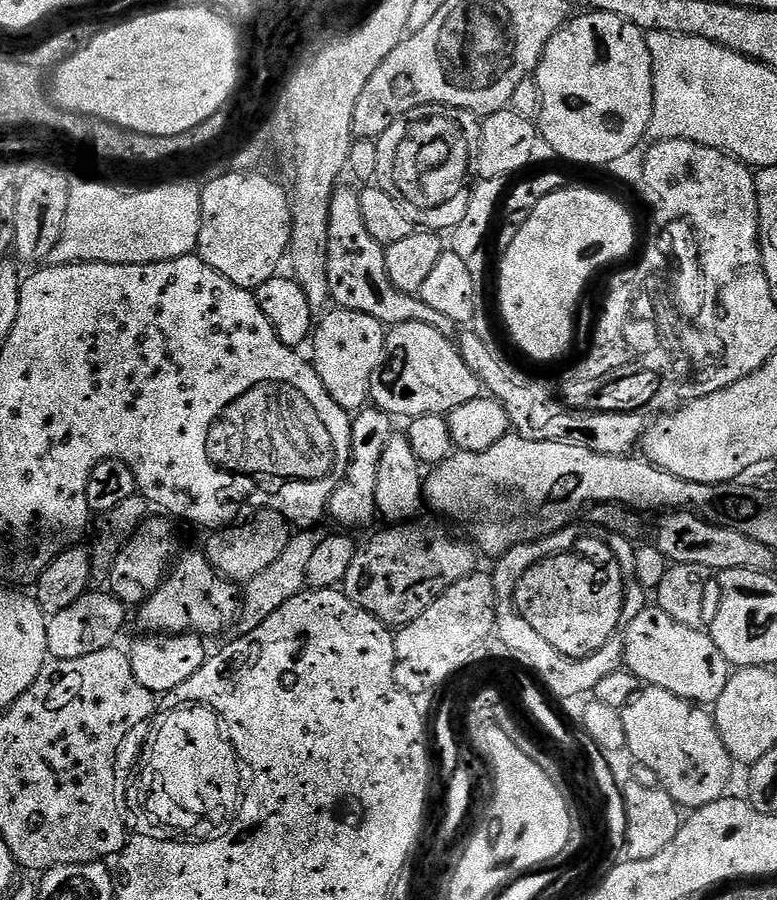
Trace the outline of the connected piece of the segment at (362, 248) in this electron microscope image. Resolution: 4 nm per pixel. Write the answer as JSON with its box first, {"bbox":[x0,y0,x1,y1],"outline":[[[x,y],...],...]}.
{"bbox":[328,187,458,337],"outline":[[[337,187],[330,206],[330,242],[328,243],[331,303],[346,310],[370,314],[385,326],[417,320],[434,326],[434,330],[438,330],[444,336],[455,337],[458,325],[450,322],[450,318],[438,314],[438,310],[430,310],[430,306],[423,304],[416,296],[407,296],[393,286],[390,282],[390,274],[386,270],[385,251],[385,245],[370,238],[366,230],[366,222],[362,222],[362,202],[359,191],[355,187],[353,189]]]}

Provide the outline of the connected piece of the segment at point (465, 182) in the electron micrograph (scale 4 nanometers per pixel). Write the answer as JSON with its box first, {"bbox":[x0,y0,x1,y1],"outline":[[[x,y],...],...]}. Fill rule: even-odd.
{"bbox":[375,104,481,230],"outline":[[[427,104],[421,108],[410,110],[394,126],[390,126],[376,140],[378,146],[378,170],[375,183],[406,214],[410,214],[413,225],[424,230],[451,230],[462,222],[466,214],[466,206],[470,206],[470,194],[474,177],[477,175],[476,163],[480,149],[481,121],[477,113],[468,112],[465,108],[451,108],[441,104]]]}

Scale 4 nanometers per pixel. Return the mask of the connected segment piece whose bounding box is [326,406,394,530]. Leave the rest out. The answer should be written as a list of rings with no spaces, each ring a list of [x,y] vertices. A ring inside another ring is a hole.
[[[375,406],[365,407],[355,413],[350,430],[350,462],[342,482],[330,494],[327,515],[332,515],[336,524],[341,524],[341,529],[360,528],[368,524],[372,516],[377,515],[376,491],[378,490],[378,462],[382,462],[382,450],[386,450],[386,442],[394,434],[393,417],[381,408]]]

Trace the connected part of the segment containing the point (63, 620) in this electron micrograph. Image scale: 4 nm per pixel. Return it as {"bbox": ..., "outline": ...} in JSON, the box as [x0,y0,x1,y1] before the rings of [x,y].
{"bbox":[46,590,126,660],"outline":[[[89,590],[79,596],[66,610],[53,612],[48,616],[46,626],[46,642],[48,654],[53,660],[69,660],[70,658],[86,658],[86,654],[98,654],[98,650],[106,650],[117,643],[120,631],[124,628],[124,612],[126,605],[111,591],[95,592]]]}

